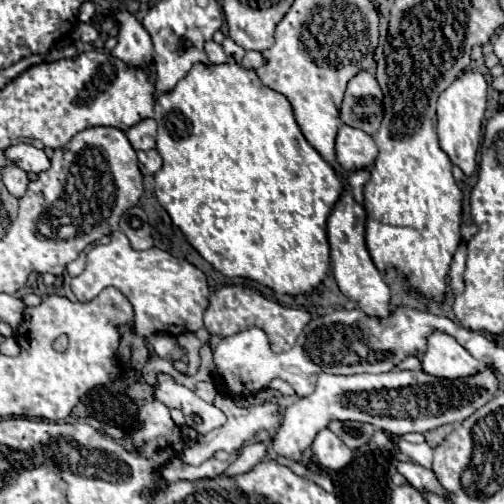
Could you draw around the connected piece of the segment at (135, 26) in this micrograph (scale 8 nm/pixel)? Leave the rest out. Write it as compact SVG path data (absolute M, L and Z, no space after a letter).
M129 12L115 14L115 20L119 22L121 30L117 36L117 46L111 54L131 68L149 68L153 62L153 44L147 30Z

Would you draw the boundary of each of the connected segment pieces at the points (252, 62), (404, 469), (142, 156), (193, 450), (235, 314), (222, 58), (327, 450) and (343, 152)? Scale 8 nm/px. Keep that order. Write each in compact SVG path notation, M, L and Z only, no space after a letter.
M247 52L245 58L241 60L241 66L247 68L247 70L255 70L255 68L259 68L263 62L265 62L265 60L263 60L261 52Z
M399 460L397 462L397 470L399 474L403 474L407 478L409 484L413 484L417 490L431 490L439 496L447 496L447 492L443 490L443 486L437 482L433 470L427 470L415 462L409 462L409 460Z
M157 150L137 152L137 156L139 156L139 162L145 166L145 170L147 170L149 174L159 172L159 168L163 166L163 160L161 160L161 156L159 156L159 152L157 152Z
M217 394L215 406L227 416L227 422L225 422L221 428L217 428L217 430L205 434L205 436L203 436L203 444L197 444L197 442L195 442L193 446L189 446L187 450L181 452L181 460L185 460L187 464L197 466L197 464L201 464L201 462L213 458L213 454L215 454L217 450L233 452L233 450L241 448L245 442L249 442L249 440L255 436L255 432L259 432L259 430L275 432L275 430L279 428L279 410L277 410L277 406L273 406L273 404L261 404L261 406L253 406L253 408L239 408L229 396Z
M245 286L219 288L217 292L211 294L209 308L205 310L205 328L211 334L231 336L231 334L237 334L249 326L259 326L267 332L273 352L289 350L295 344L295 338L299 336L299 332L303 332L303 328L309 324L309 320L311 320L309 312L299 310L299 308L283 308L277 302L267 300L261 294L257 294L255 290L245 288Z
M213 40L205 44L205 52L207 52L211 64L225 64L225 62L231 62L231 58L223 52L223 48L221 48L219 44L215 44Z
M321 430L315 436L311 450L317 464L327 470L341 470L353 458L353 450L347 448L331 430Z
M341 126L335 140L335 156L345 172L355 172L373 166L377 156L377 146L373 138L363 130Z

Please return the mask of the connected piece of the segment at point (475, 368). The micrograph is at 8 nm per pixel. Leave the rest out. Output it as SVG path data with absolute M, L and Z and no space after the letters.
M435 332L427 340L427 352L421 360L423 372L439 378L467 378L483 370L483 364L475 360L455 338Z

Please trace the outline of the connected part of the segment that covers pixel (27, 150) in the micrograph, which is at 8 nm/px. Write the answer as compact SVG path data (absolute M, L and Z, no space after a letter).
M17 144L17 146L9 146L3 150L5 158L13 164L17 164L19 168L23 168L25 172L43 172L49 168L49 158L45 156L43 150L31 146L31 144Z

